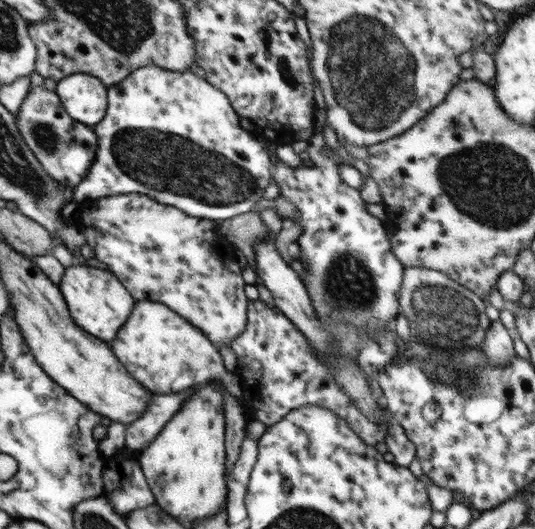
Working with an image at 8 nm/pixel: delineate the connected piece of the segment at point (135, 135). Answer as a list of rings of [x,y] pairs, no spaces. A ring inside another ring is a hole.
[[[151,64],[142,68],[137,68],[131,72],[124,80],[118,84],[107,87],[107,111],[104,118],[92,127],[97,136],[97,149],[95,161],[88,170],[87,176],[80,180],[72,190],[74,201],[91,200],[114,196],[114,194],[124,195],[130,192],[140,192],[144,196],[160,201],[162,204],[174,206],[194,217],[204,216],[205,218],[215,218],[216,220],[227,220],[239,216],[254,209],[256,203],[263,198],[265,189],[271,184],[272,165],[271,157],[275,148],[266,138],[256,136],[240,126],[239,114],[232,108],[229,98],[219,88],[212,86],[205,78],[192,73],[190,69],[183,71],[169,71],[168,69]]]

